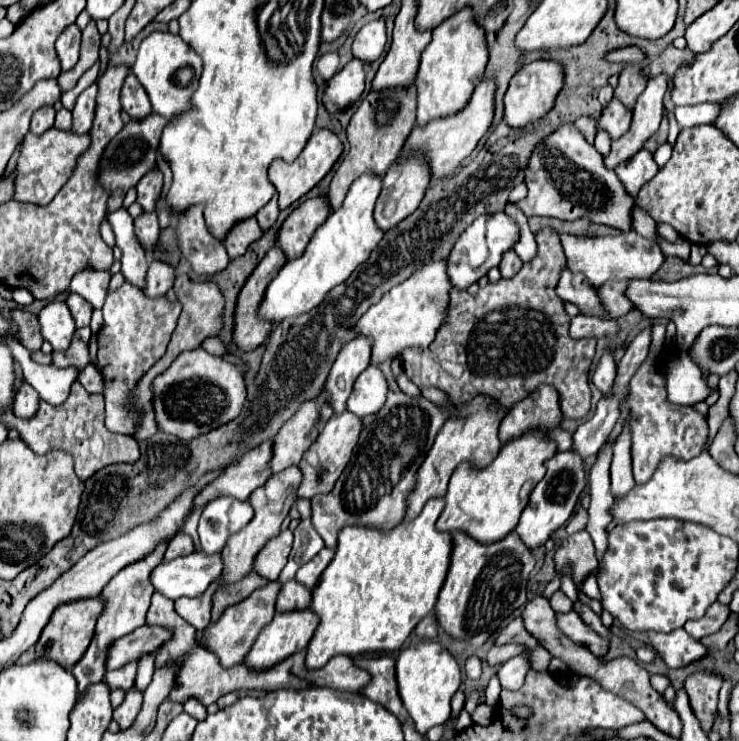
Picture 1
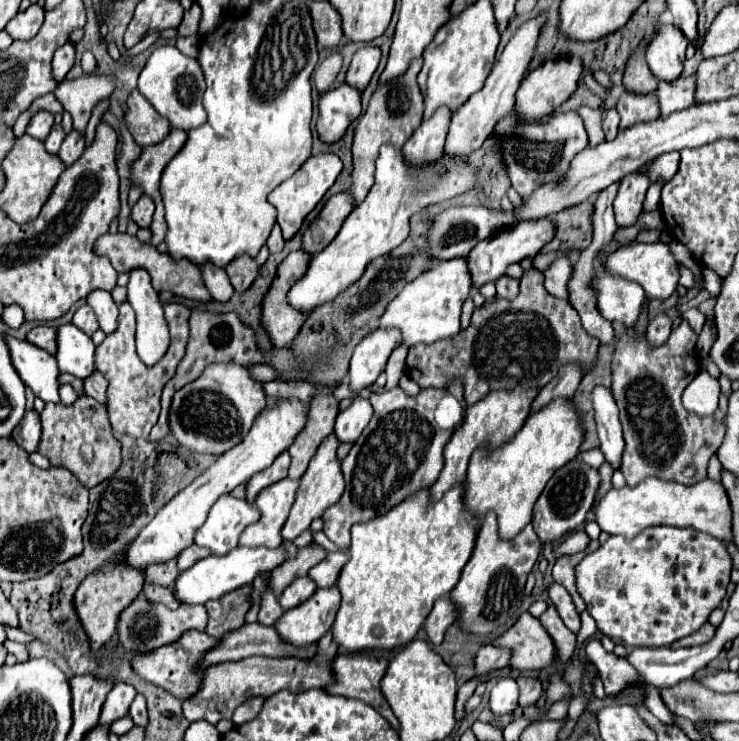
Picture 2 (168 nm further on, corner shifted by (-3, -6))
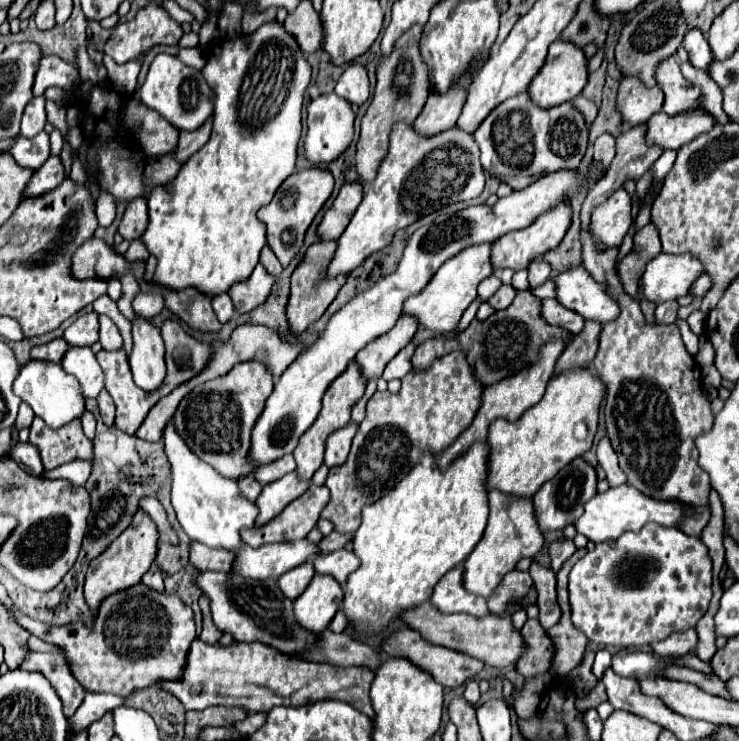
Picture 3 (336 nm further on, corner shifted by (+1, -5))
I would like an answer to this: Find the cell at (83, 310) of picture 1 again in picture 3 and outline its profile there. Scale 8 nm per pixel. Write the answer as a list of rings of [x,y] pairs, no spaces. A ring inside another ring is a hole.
[[[97,313],[81,315],[65,331],[65,341],[71,347],[91,347],[93,343],[97,343],[99,341],[99,319],[97,319]]]

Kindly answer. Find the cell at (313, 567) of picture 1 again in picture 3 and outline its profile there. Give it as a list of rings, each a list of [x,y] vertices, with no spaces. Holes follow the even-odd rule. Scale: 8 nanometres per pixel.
[[[339,549],[329,555],[315,557],[315,571],[325,573],[325,575],[333,575],[339,581],[339,585],[345,585],[345,579],[357,567],[359,567],[359,559],[353,555],[353,551],[347,551],[347,549]]]

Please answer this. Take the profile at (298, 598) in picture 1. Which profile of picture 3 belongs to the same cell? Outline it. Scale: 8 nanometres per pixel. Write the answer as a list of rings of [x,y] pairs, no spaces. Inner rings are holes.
[[[305,561],[301,567],[295,567],[293,571],[287,571],[285,575],[281,575],[277,579],[277,585],[289,599],[297,599],[305,591],[305,587],[313,579],[313,575],[315,575],[313,561]]]

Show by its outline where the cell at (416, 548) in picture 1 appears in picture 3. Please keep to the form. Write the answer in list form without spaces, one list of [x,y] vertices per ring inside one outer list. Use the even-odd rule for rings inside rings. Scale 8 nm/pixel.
[[[487,441],[475,443],[445,471],[441,471],[433,453],[425,451],[419,463],[393,487],[393,491],[389,491],[389,495],[363,509],[363,521],[353,539],[353,553],[361,559],[361,567],[349,575],[343,589],[343,611],[359,631],[383,631],[391,617],[397,617],[401,609],[415,607],[417,603],[429,599],[437,581],[449,569],[463,563],[475,549],[483,537],[489,517],[489,499],[485,489],[485,479],[489,475],[489,455],[491,449]]]

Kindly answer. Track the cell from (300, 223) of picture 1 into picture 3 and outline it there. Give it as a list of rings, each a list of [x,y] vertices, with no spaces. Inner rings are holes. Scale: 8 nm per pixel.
[[[359,181],[345,183],[317,229],[319,239],[333,239],[333,241],[339,239],[341,233],[347,229],[353,213],[357,211],[361,199],[363,199],[361,183]]]

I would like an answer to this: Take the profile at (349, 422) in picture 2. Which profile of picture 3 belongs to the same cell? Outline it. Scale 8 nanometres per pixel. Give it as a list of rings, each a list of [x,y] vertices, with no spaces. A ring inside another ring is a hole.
[[[349,423],[349,427],[341,429],[341,431],[335,431],[331,437],[329,437],[329,443],[327,443],[327,451],[325,451],[325,465],[329,469],[333,467],[339,467],[347,461],[349,457],[349,447],[351,447],[351,439],[357,431],[357,423]]]

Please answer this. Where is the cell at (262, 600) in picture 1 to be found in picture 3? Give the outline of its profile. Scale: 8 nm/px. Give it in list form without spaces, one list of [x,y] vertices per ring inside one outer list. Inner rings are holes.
[[[333,531],[329,533],[327,537],[323,537],[319,541],[319,547],[321,547],[321,555],[327,555],[331,551],[337,551],[337,549],[343,549],[349,541],[353,541],[353,535],[343,535],[339,531]]]

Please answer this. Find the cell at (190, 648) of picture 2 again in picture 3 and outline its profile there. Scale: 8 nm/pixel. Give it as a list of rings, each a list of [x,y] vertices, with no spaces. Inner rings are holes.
[[[195,639],[189,649],[189,663],[185,667],[183,679],[175,683],[159,683],[159,687],[165,687],[169,693],[173,693],[187,711],[205,709],[211,705],[225,705],[241,707],[249,713],[267,713],[277,705],[299,707],[329,697],[345,701],[357,711],[373,717],[373,711],[369,711],[371,681],[373,671],[369,671],[367,667],[337,669],[329,663],[289,659],[261,643],[231,643],[229,647],[221,647],[219,643],[207,645],[201,639]]]

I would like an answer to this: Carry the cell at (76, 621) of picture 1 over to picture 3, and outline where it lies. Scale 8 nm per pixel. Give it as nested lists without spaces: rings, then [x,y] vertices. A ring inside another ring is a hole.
[[[137,511],[133,515],[131,525],[97,557],[89,563],[87,579],[85,579],[85,599],[93,613],[97,613],[97,607],[105,595],[113,595],[113,591],[121,591],[125,587],[131,587],[141,581],[141,575],[153,565],[155,555],[157,555],[157,541],[159,541],[159,531],[153,519],[145,511]]]

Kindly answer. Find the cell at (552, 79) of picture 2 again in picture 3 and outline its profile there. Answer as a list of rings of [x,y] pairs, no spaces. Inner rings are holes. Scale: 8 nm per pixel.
[[[558,38],[549,46],[545,65],[533,77],[527,91],[537,105],[555,107],[555,105],[561,105],[565,101],[573,101],[587,85],[587,75],[589,75],[587,73],[587,57],[585,57],[583,49]]]

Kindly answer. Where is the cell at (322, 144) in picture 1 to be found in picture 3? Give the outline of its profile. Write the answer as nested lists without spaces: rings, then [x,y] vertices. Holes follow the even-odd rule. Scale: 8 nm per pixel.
[[[305,169],[285,179],[285,183],[281,183],[275,197],[271,199],[271,203],[259,211],[257,219],[261,219],[261,223],[265,223],[267,227],[267,243],[283,267],[287,267],[299,253],[309,225],[329,199],[331,191],[333,191],[333,175],[329,171]]]

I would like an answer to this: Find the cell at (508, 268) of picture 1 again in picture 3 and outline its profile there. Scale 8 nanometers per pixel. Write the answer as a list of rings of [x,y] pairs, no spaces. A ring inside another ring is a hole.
[[[501,285],[499,287],[499,291],[487,301],[495,311],[499,311],[499,309],[507,309],[511,303],[513,303],[513,299],[515,299],[515,291],[513,291],[513,287],[509,287],[509,285]]]

